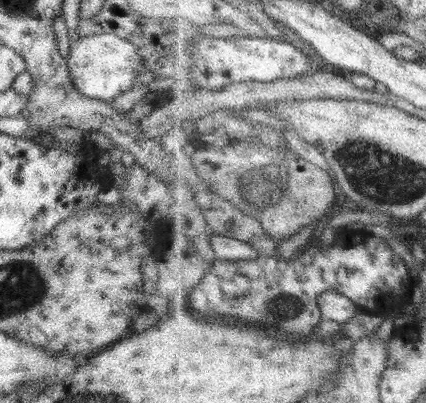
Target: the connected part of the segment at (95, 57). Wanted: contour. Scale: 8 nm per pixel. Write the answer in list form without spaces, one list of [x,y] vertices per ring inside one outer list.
[[[113,33],[87,35],[70,41],[66,65],[70,70],[69,79],[81,95],[108,103],[131,90],[135,79],[146,79],[147,71],[147,66],[142,63],[136,46]]]

